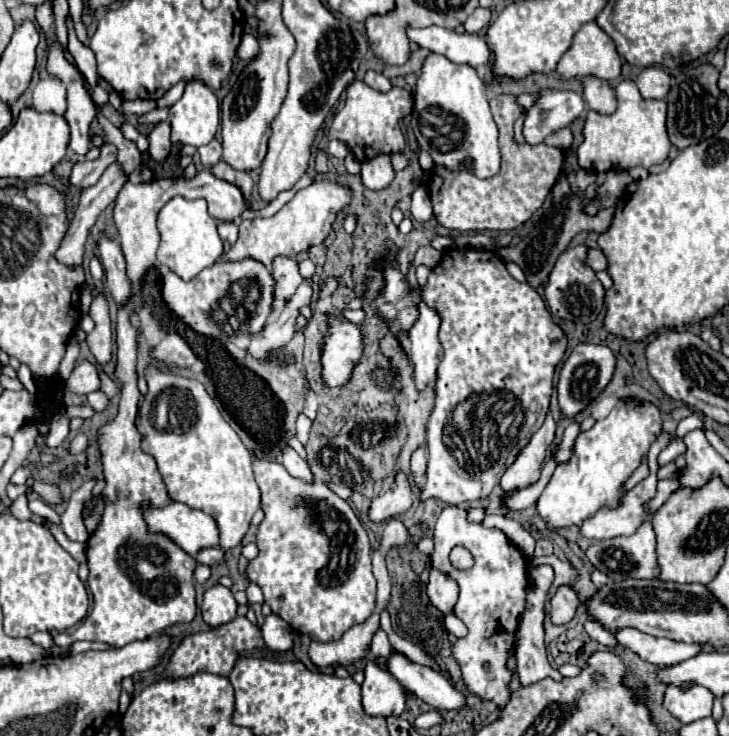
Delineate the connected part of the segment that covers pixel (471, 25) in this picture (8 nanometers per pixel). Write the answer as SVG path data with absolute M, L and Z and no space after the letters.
M476 8L476 10L468 16L468 20L464 22L464 28L466 28L468 34L478 34L478 32L482 32L488 24L490 24L490 10L486 10L486 8Z

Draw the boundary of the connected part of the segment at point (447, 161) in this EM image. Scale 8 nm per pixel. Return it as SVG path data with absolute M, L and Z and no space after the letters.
M428 54L414 90L412 130L420 148L430 152L436 164L456 170L462 168L464 158L472 158L470 170L480 178L500 170L498 128L488 106L486 84L474 66L454 64L442 54Z

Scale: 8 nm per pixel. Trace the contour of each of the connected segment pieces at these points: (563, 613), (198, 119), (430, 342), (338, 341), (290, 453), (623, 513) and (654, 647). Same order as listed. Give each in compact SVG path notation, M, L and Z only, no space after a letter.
M560 586L550 600L550 606L552 606L550 608L550 618L552 618L552 622L554 624L570 622L576 614L578 604L580 604L580 600L578 600L578 594L574 592L574 588Z
M194 78L186 84L182 98L170 108L172 142L204 146L220 126L220 106L204 80Z
M424 300L418 302L418 318L410 328L410 356L416 372L416 386L422 390L426 384L436 380L436 366L442 360L440 350L440 314L432 310Z
M326 314L328 330L320 346L320 376L330 388L352 380L354 368L364 354L364 332L360 324L348 322L342 314Z
M286 448L286 450L284 450L282 464L284 464L284 468L286 468L294 478L300 478L300 480L304 480L304 482L314 482L314 476L312 476L308 464L306 464L292 448Z
M663 432L658 437L658 440L652 444L648 452L648 463L651 463L649 464L650 473L648 474L648 478L644 478L644 480L638 482L630 492L626 492L624 498L622 498L622 502L620 502L620 506L618 506L616 510L602 508L602 510L598 510L592 518L588 518L588 520L582 524L582 534L584 534L586 538L592 538L592 540L608 540L608 538L616 538L616 536L628 536L628 534L634 534L634 532L646 522L646 518L650 516L648 502L656 496L657 491L657 456L669 443L670 435L667 432Z
M636 628L616 630L614 636L618 644L630 648L642 660L658 666L672 666L676 662L684 662L700 652L700 644L684 644L668 638L654 638Z

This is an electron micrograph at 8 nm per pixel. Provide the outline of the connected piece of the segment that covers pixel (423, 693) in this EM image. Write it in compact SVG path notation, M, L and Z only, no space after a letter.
M402 652L388 658L388 672L434 710L456 710L464 706L464 694L456 692L456 688L440 672L412 662Z

